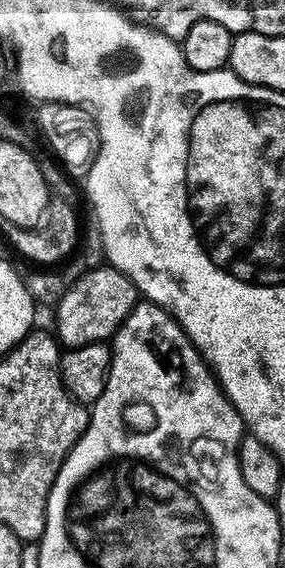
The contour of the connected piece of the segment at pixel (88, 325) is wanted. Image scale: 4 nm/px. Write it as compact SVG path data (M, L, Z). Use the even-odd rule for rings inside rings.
M102 266L84 271L76 283L66 290L62 300L56 305L57 327L55 336L65 348L78 348L88 344L112 341L121 323L139 303L139 293L118 268Z

